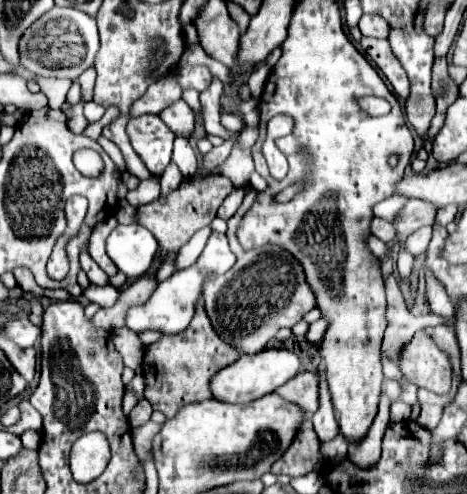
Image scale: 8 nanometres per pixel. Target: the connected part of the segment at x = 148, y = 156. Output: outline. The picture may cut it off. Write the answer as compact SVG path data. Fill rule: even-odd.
M143 114L129 120L127 134L131 146L135 152L139 152L139 158L149 168L149 172L161 174L171 162L175 140L175 134L167 128L167 124L155 114Z

